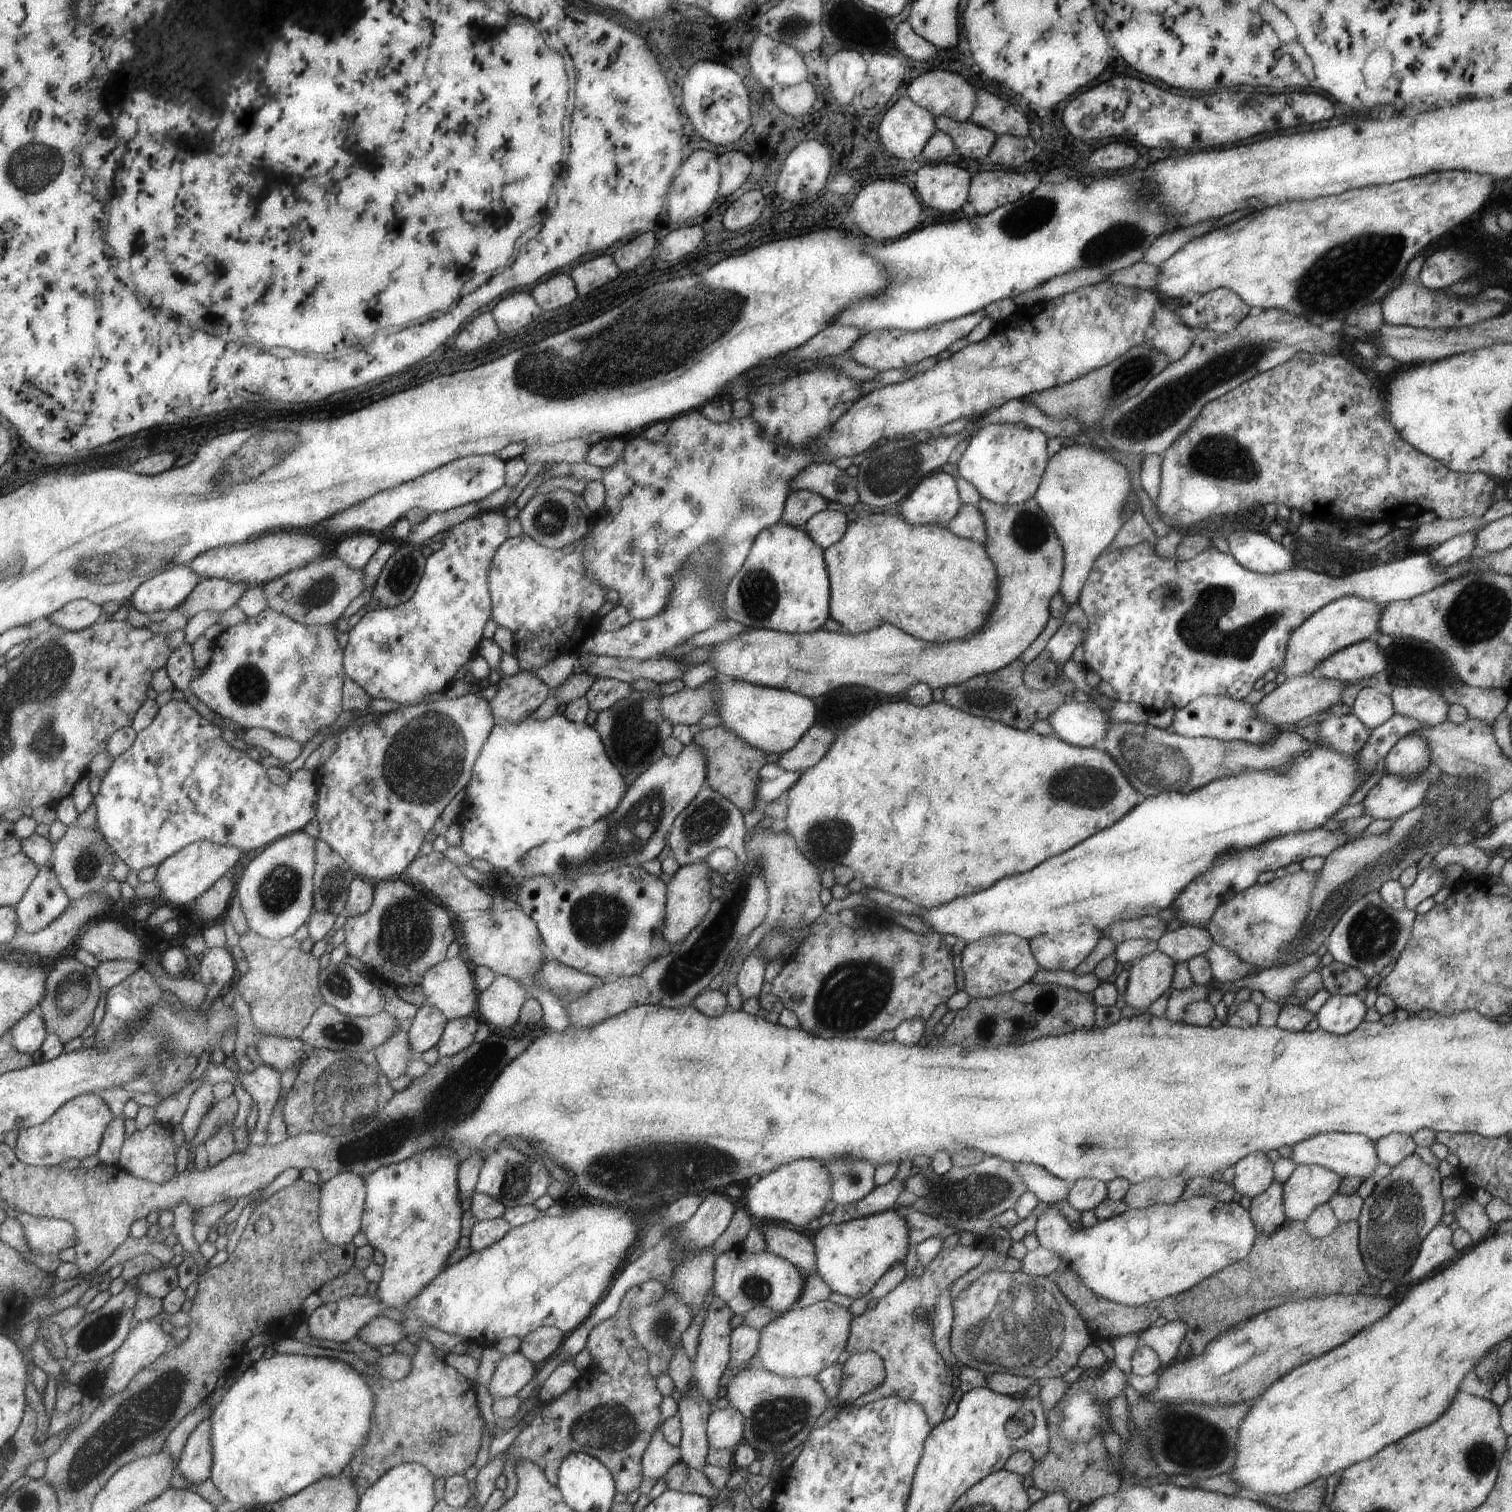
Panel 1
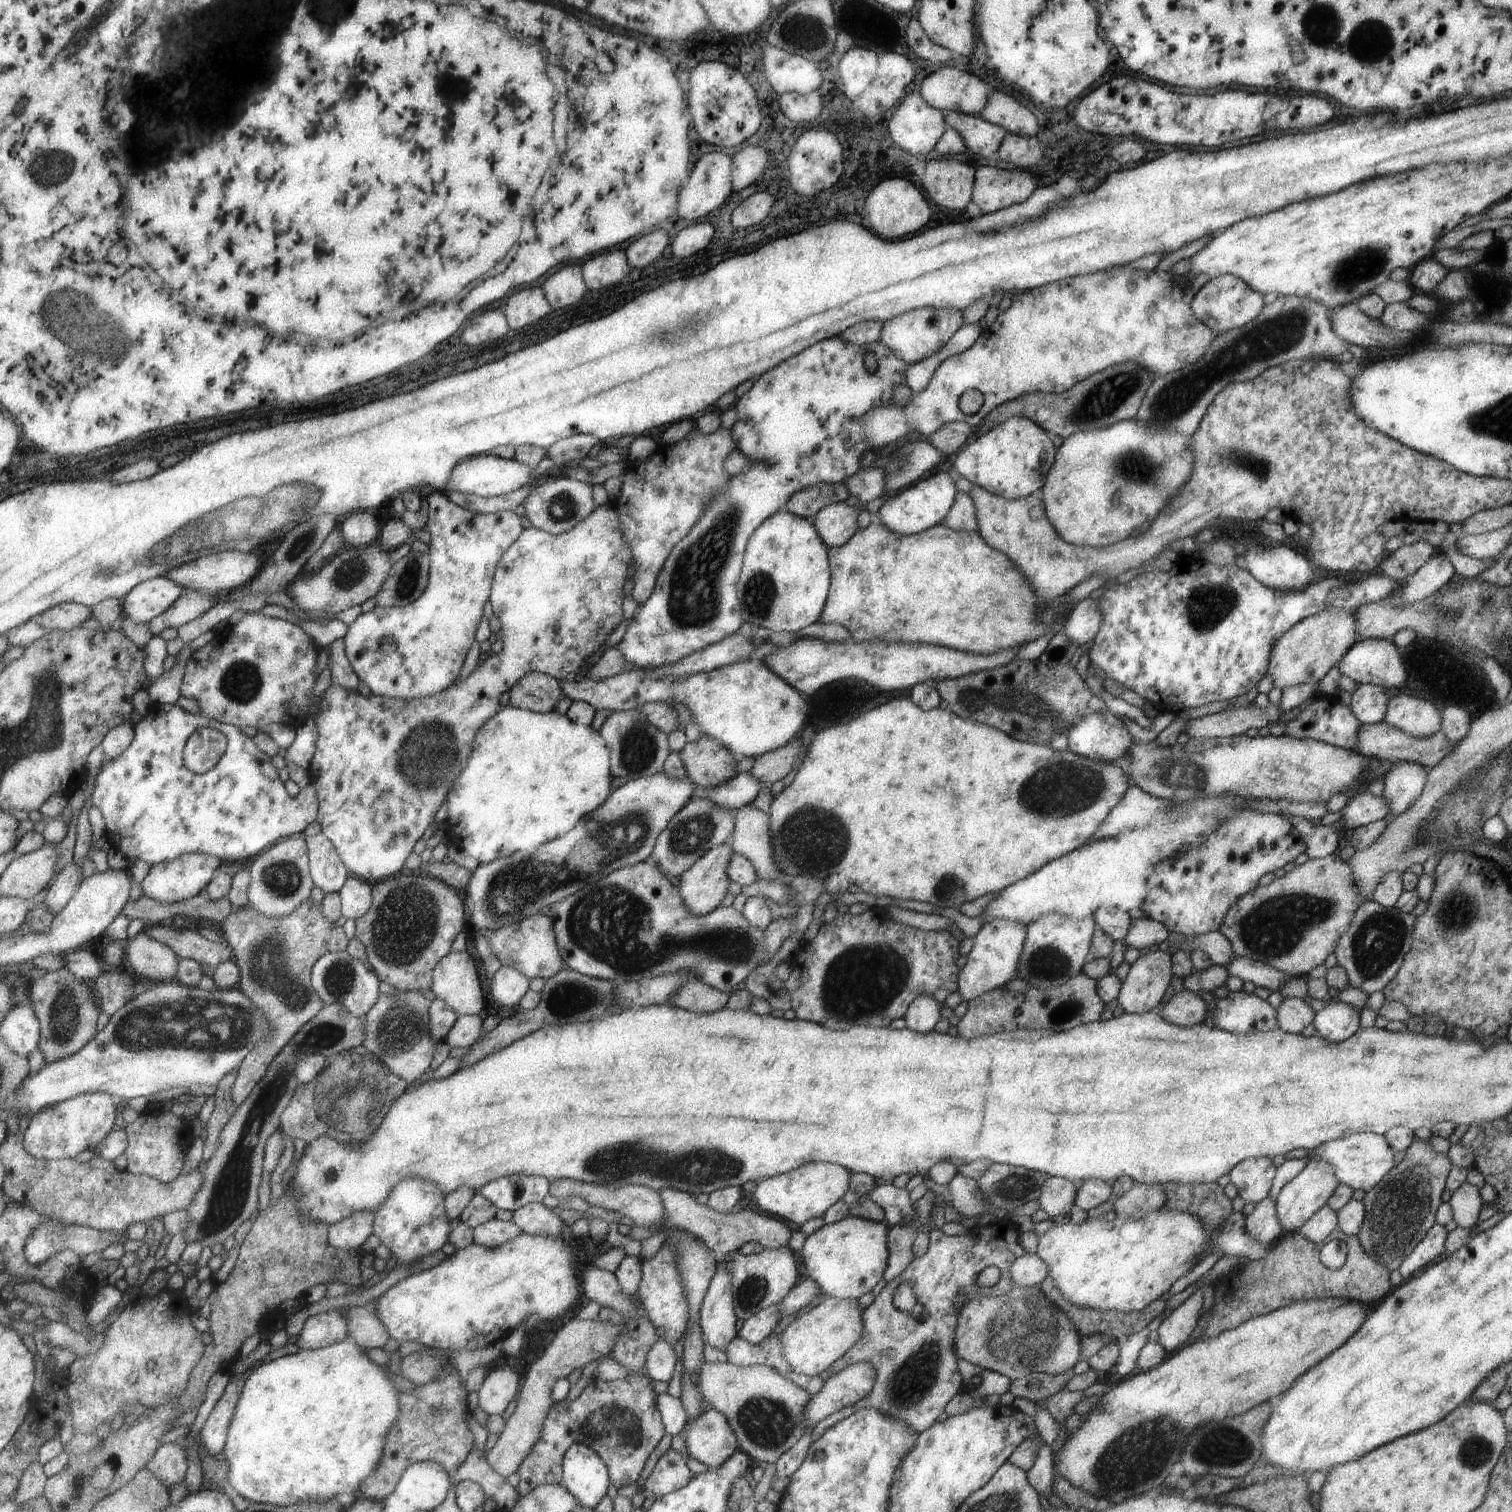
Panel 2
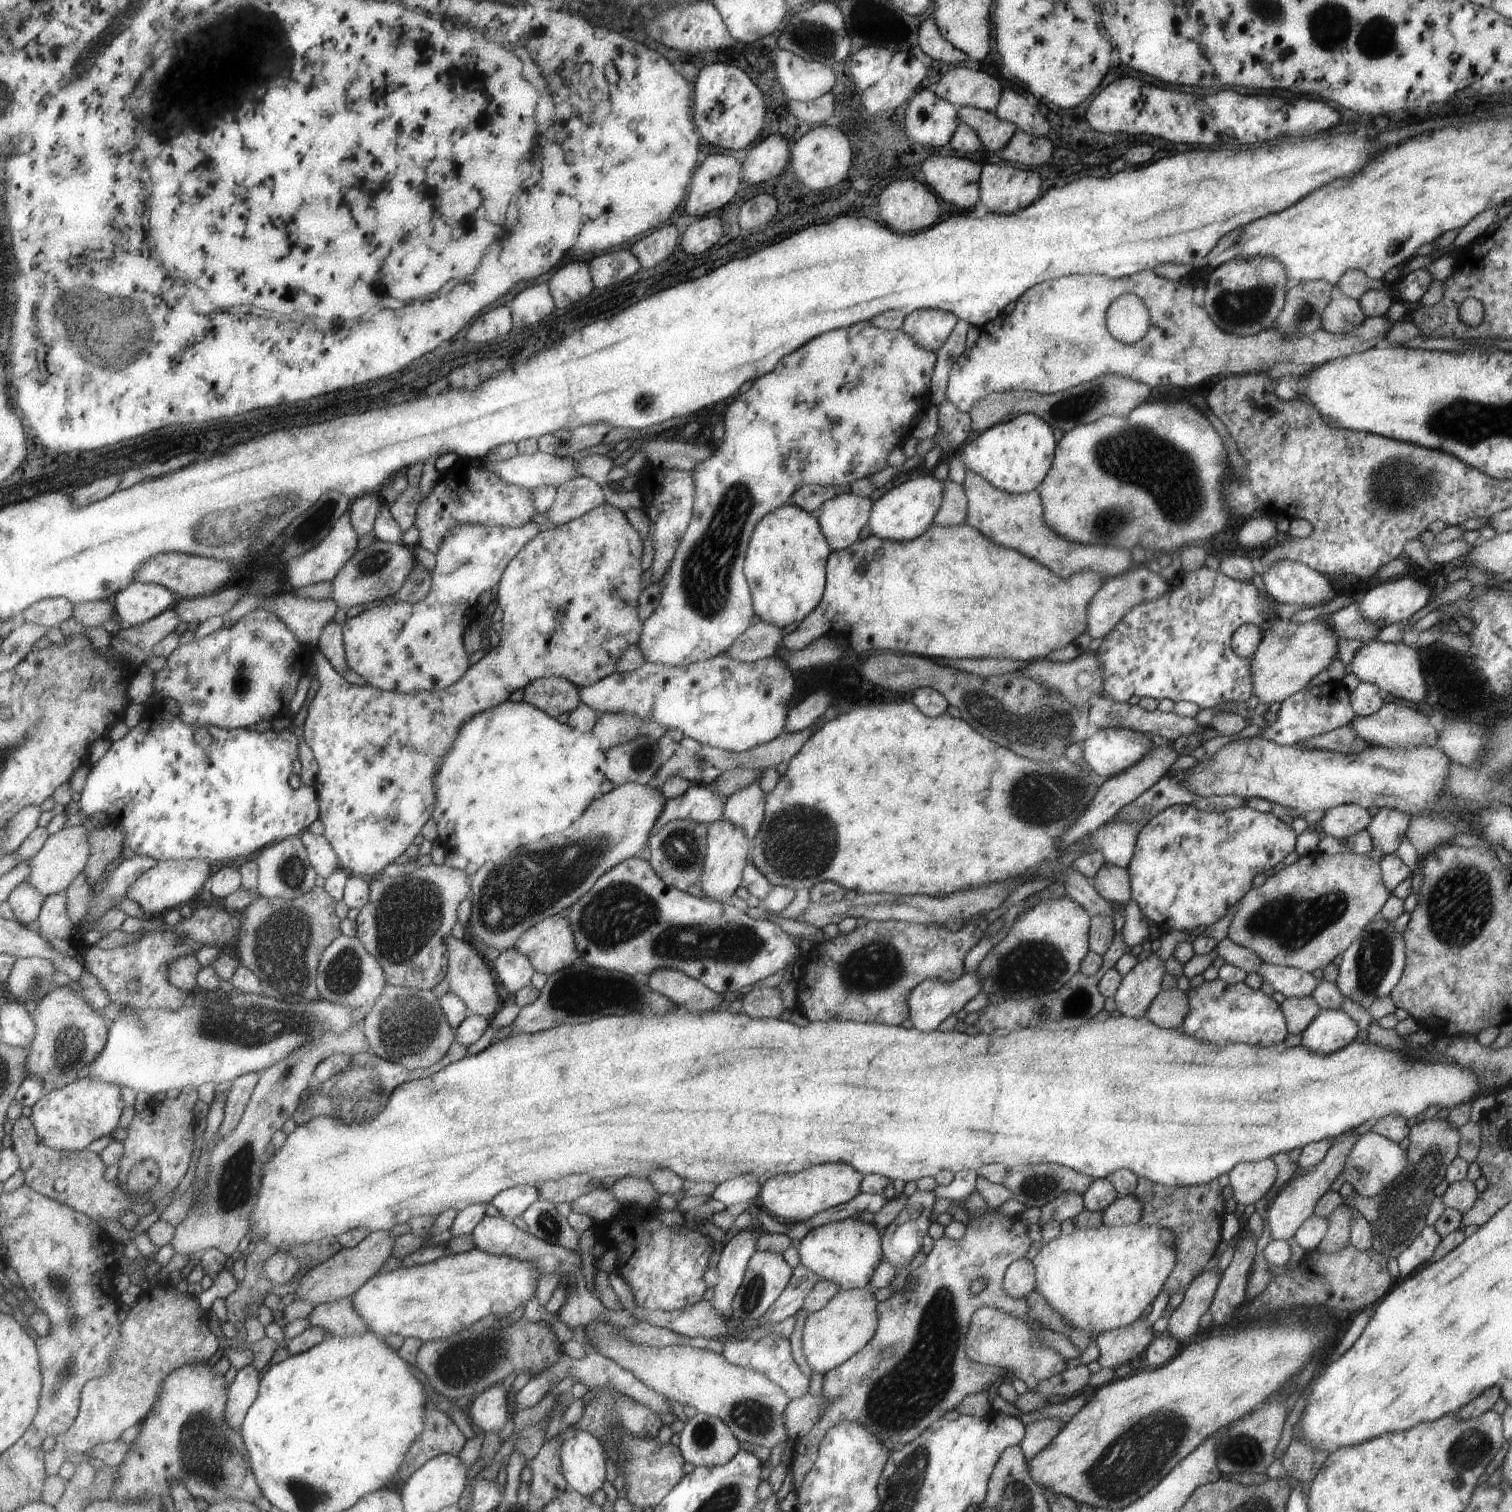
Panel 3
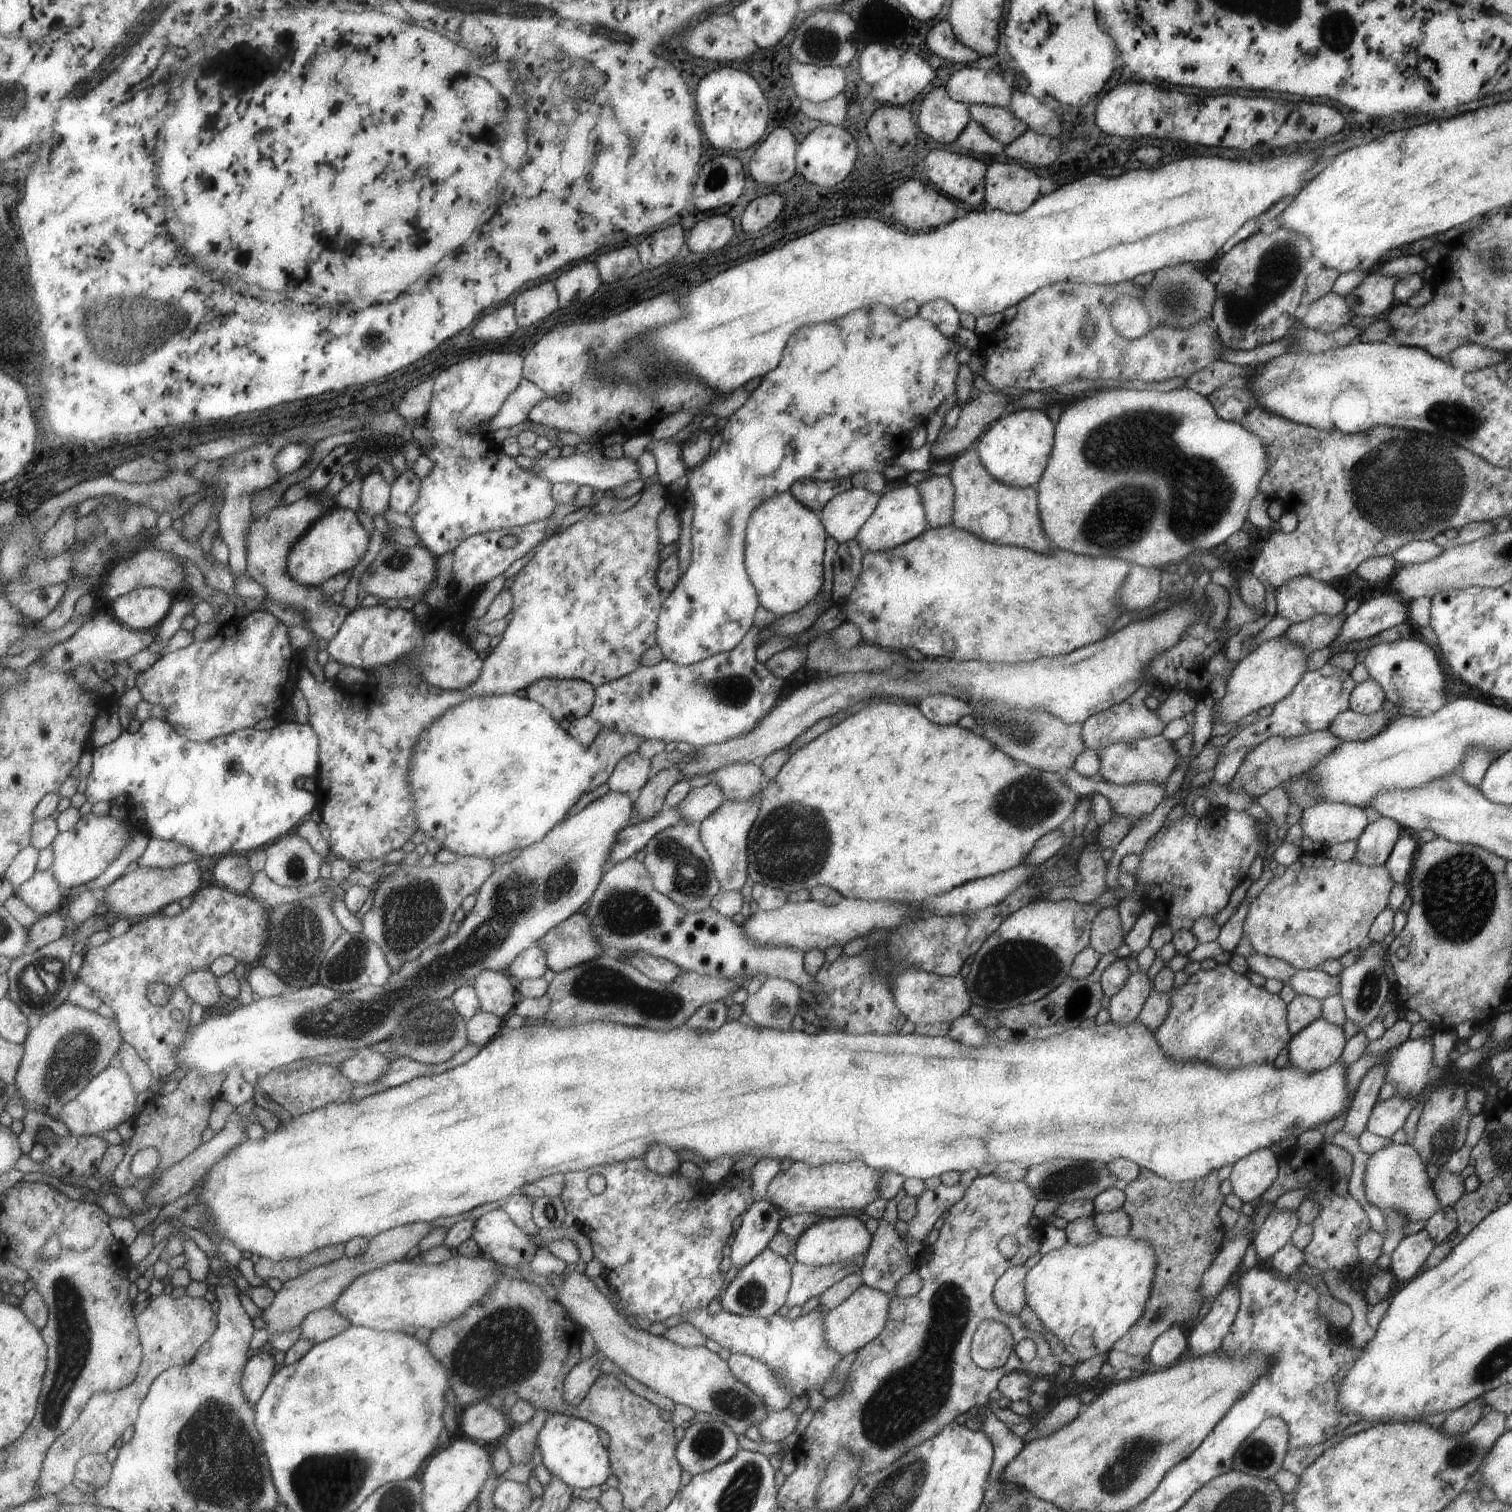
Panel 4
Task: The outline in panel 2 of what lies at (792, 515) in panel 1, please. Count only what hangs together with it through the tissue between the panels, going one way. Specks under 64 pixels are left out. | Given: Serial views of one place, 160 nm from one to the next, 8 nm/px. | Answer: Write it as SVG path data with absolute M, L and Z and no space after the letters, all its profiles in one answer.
M821 483L795 491L783 510L812 522L818 510L848 497L848 488L841 483Z

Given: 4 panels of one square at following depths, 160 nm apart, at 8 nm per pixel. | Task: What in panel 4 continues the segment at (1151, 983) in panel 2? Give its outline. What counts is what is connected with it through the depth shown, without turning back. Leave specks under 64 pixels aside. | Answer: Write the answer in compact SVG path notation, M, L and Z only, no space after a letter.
M1137 971L1129 975L1123 988L1110 997L1107 1008L1109 1021L1121 1026L1135 1022L1149 993L1149 980L1145 973Z

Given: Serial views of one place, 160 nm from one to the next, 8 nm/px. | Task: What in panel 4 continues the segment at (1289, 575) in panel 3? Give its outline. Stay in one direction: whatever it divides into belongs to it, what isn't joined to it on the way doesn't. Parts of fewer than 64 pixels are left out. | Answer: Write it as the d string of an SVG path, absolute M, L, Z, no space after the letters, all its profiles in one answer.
M1297 577L1275 591L1276 614L1290 625L1315 615L1342 616L1347 601L1337 590L1311 577Z

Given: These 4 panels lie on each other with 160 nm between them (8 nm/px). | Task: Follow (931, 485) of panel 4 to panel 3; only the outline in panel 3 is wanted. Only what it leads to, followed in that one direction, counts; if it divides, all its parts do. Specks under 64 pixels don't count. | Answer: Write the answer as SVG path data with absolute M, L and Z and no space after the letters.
M946 479L943 484L945 484L944 499L941 500L933 516L932 524L941 527L964 524L967 518L967 498L962 486L949 479Z

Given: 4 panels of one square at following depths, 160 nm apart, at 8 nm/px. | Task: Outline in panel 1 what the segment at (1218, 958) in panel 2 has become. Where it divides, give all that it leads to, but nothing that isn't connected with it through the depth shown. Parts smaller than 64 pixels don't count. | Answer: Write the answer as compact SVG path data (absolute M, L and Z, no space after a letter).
M1188 925L1173 931L1165 931L1156 941L1159 952L1173 958L1176 964L1189 961L1193 956L1203 955L1211 944L1213 940L1205 929Z

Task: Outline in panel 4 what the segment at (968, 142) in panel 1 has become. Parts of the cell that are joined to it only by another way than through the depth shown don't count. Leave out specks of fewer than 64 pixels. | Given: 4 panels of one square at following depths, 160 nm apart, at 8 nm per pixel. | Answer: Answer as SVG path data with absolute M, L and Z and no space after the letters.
M968 105L970 118L980 124L1001 144L1008 145L1021 136L1028 126L1006 108L989 105Z

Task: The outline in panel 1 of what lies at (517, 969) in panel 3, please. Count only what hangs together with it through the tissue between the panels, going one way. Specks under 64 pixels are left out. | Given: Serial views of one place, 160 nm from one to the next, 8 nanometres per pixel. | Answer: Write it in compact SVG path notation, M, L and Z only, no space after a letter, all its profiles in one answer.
M497 975L493 984L479 994L476 1015L490 1030L509 1028L517 1022L526 998L524 983L509 976Z

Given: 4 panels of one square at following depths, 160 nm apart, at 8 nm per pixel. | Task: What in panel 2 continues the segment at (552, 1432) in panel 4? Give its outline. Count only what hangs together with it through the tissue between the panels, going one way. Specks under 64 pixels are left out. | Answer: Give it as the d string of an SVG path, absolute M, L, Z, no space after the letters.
M573 1443L567 1447L562 1456L562 1479L559 1486L565 1488L573 1498L576 1498L576 1501L580 1502L580 1505L592 1510L607 1492L609 1483L606 1466L590 1446L583 1443Z

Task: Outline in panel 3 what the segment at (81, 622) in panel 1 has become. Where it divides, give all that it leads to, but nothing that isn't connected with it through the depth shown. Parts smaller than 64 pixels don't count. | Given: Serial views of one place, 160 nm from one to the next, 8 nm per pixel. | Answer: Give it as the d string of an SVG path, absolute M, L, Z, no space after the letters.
M47 597L21 612L20 620L46 627L58 627L74 616L75 605L67 597Z

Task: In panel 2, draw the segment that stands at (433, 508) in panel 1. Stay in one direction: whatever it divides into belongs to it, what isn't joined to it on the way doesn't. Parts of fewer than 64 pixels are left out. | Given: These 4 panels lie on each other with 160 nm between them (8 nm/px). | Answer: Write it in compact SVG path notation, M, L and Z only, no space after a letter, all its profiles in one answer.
M477 455L476 458L467 460L455 467L450 479L450 490L459 490L464 494L474 494L480 497L494 497L517 490L521 486L537 483L542 479L539 475L534 478L533 469L522 465L514 458L502 459L495 456Z

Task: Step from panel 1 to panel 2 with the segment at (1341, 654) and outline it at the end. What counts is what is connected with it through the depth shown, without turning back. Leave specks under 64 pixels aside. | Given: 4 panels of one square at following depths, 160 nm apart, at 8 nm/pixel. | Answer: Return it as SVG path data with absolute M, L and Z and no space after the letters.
M1358 639L1337 662L1341 676L1348 677L1356 684L1379 685L1382 688L1401 688L1407 682L1407 666L1403 656L1391 639Z

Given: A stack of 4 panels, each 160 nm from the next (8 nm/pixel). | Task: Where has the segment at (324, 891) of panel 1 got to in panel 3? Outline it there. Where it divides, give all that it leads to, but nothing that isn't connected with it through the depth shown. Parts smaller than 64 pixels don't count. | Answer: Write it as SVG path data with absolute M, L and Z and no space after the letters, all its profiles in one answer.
M307 830L301 836L308 849L311 863L319 876L326 880L341 868L337 852L324 835L318 836Z

